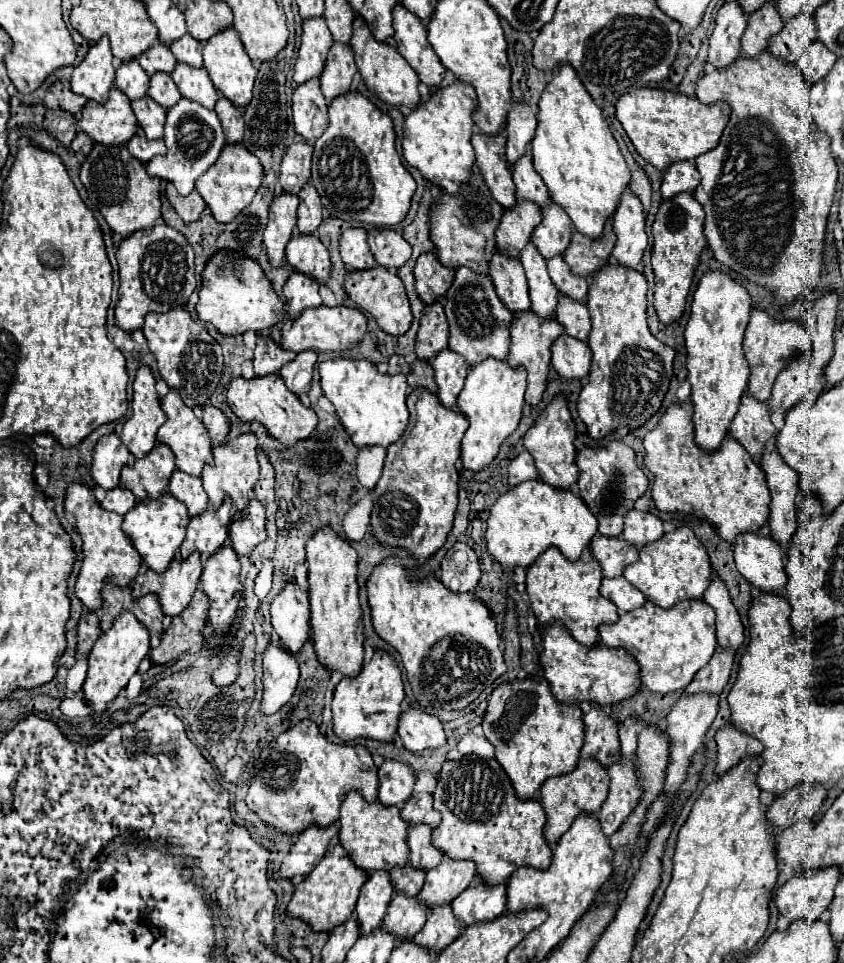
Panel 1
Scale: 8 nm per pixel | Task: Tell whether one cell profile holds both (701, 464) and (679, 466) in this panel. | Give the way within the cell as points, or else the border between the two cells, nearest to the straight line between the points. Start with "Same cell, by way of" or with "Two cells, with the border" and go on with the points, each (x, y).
Same cell, by way of (702, 459)

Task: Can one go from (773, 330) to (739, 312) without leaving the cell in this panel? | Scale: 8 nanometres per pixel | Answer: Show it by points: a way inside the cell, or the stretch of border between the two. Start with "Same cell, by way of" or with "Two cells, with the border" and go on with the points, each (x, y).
Two cells, with the border (746, 393), (751, 371), (744, 353), (743, 340), (753, 308)

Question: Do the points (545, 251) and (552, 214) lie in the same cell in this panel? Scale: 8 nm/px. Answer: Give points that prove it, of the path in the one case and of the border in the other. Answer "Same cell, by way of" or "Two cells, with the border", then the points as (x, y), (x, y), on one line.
Same cell, by way of (553, 240)

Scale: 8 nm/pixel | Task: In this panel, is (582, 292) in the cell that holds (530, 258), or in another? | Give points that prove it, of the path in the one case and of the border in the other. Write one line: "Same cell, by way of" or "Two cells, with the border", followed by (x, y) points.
Two cells, with the border (547, 260), (547, 268), (550, 277), (552, 283), (554, 283), (555, 285), (555, 288), (558, 288), (559, 296)

